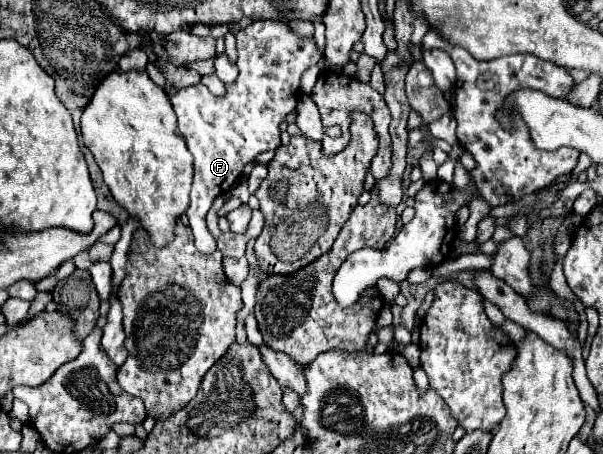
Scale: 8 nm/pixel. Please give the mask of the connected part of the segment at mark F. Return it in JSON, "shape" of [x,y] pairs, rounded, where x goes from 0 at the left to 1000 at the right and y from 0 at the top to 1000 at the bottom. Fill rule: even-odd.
{"shape":[[[421,46],[418,55],[391,73],[395,104],[395,174],[385,187],[375,187],[375,214],[355,214],[335,183],[299,196],[282,214],[282,227],[295,253],[295,284],[308,306],[312,333],[322,346],[322,407],[315,419],[315,452],[308,465],[313,496],[325,526],[325,548],[335,557],[358,553],[358,531],[342,500],[342,469],[348,465],[355,438],[378,421],[401,385],[408,359],[421,355],[431,337],[464,324],[464,271],[478,249],[491,240],[498,209],[498,170],[501,161],[534,130],[534,117],[524,108],[521,86],[498,86],[481,68],[478,51],[468,46]]]}

